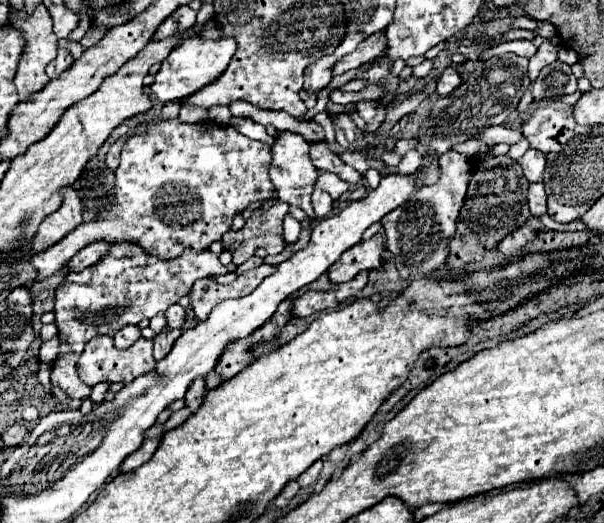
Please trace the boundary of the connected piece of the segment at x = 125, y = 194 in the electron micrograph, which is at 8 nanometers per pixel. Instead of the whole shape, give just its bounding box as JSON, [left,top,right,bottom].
[31,120,273,280]

